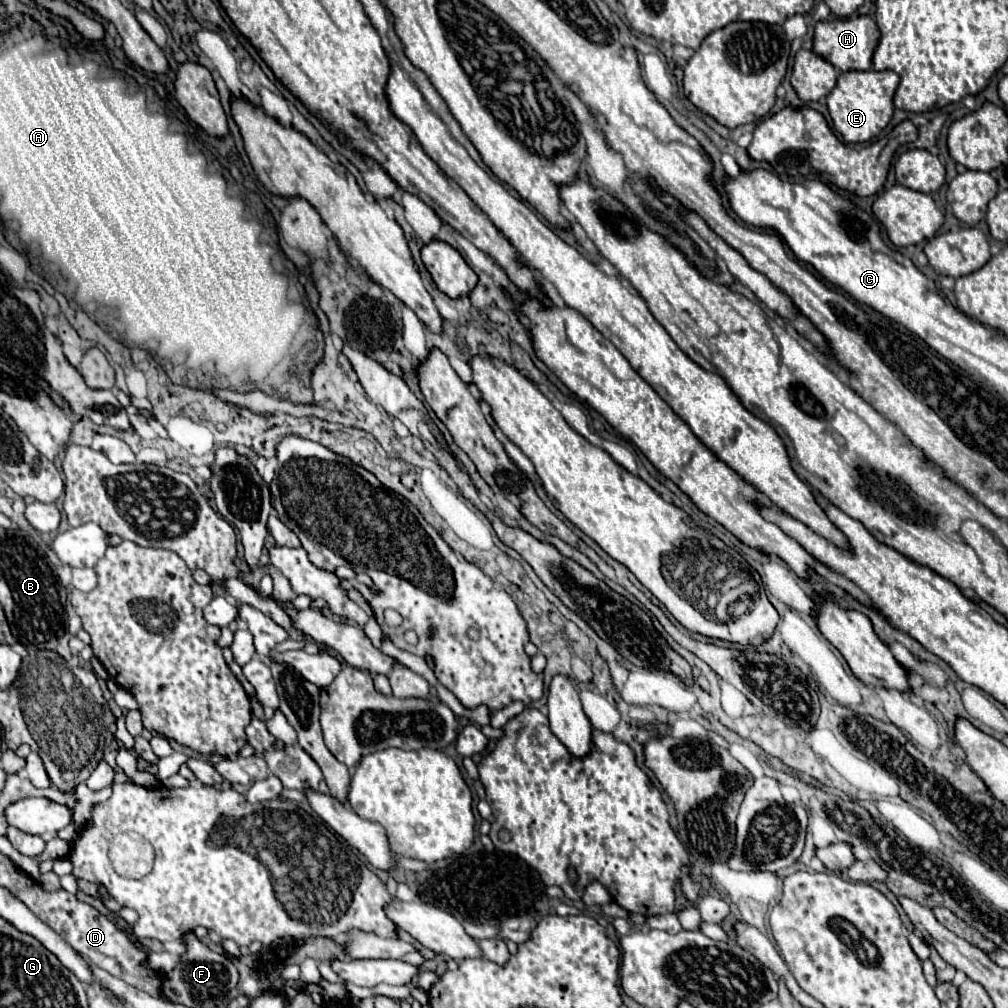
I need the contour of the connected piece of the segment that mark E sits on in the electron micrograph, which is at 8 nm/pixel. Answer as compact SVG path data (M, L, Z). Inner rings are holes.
M845 71L839 73L835 89L827 95L829 115L835 129L843 135L847 143L863 143L877 137L891 120L895 111L893 95L899 85L899 75L895 71Z

